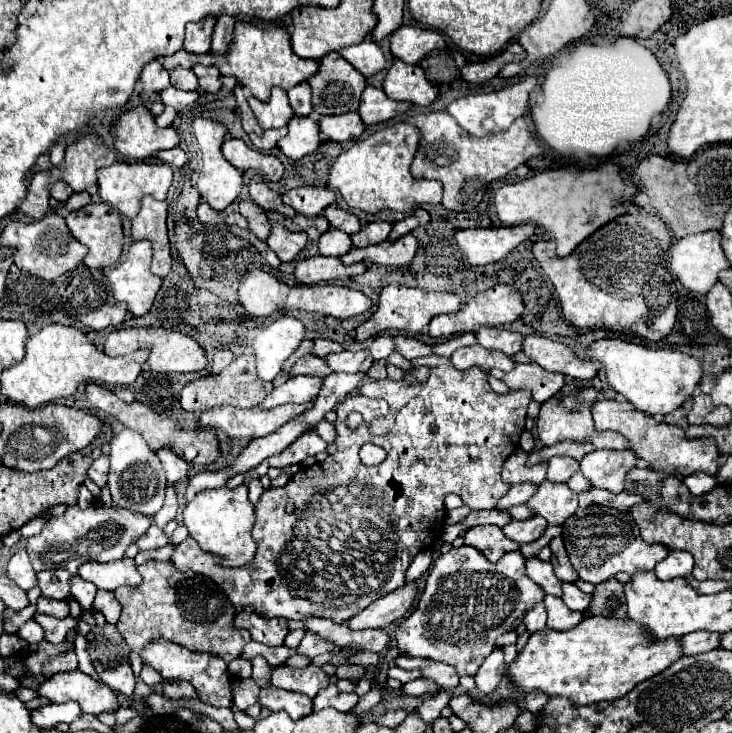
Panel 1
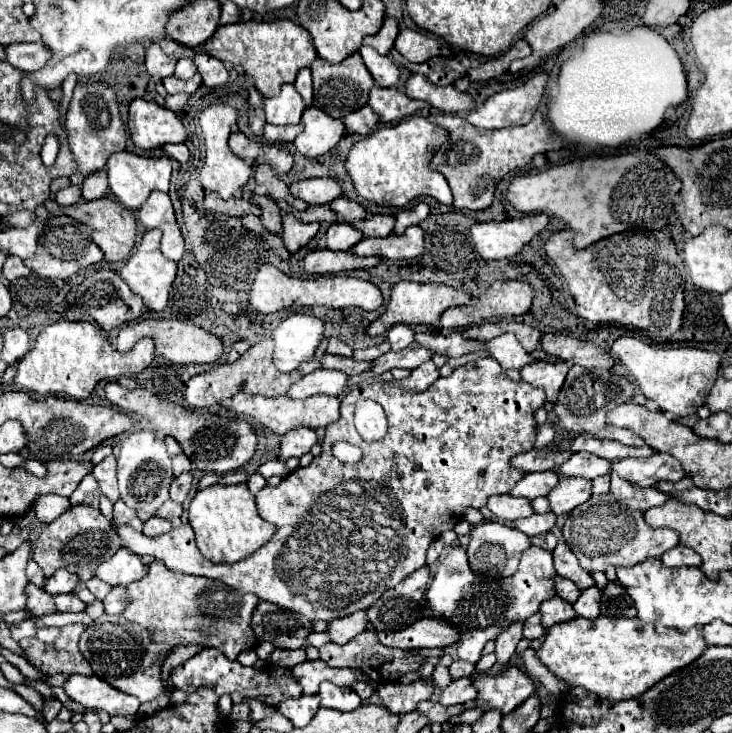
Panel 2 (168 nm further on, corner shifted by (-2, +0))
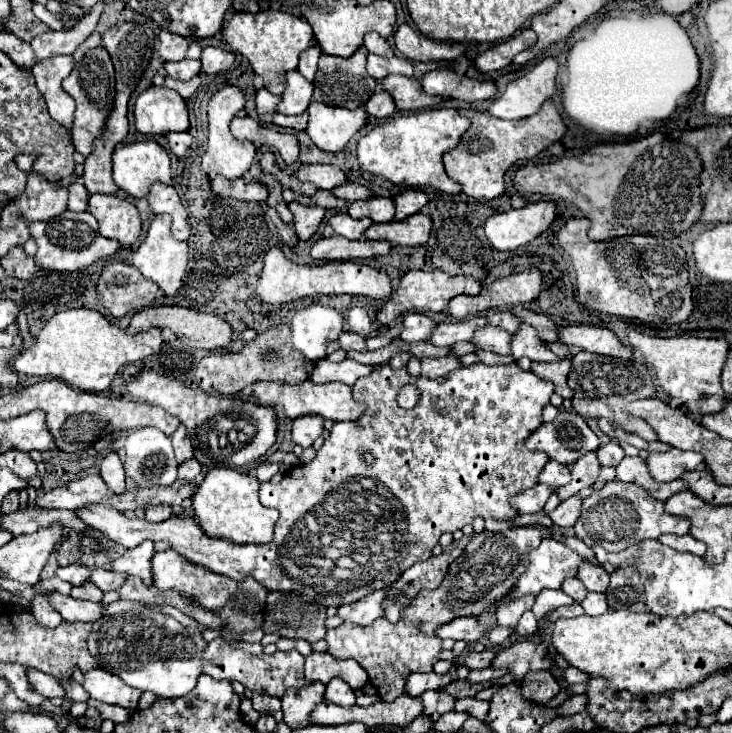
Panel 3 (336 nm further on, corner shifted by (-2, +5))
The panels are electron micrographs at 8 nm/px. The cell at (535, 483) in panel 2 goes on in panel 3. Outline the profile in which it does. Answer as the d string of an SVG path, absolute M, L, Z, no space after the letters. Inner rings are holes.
M550 460L544 466L544 470L540 472L540 482L548 484L548 486L554 486L554 488L564 486L568 480L570 480L570 468L566 464L556 462L556 460Z

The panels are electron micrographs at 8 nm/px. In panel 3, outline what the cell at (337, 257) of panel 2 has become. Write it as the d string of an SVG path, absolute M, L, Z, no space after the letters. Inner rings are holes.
M330 236L330 238L320 238L310 254L316 260L358 260L358 258L372 258L372 256L382 256L388 254L392 248L390 242L380 240L348 240L344 236Z

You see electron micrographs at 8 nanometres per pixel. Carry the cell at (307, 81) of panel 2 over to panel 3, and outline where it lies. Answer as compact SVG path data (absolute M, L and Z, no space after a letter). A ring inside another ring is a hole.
M312 44L310 48L306 48L300 56L300 64L298 64L298 72L304 74L304 78L308 80L314 80L314 74L316 74L316 64L318 64L318 58L322 54L322 48L318 44Z

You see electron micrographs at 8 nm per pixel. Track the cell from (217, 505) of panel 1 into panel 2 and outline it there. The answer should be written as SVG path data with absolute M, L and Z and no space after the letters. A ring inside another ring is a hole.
M246 483L228 487L212 485L200 489L190 503L188 519L196 533L196 545L200 553L212 563L236 563L240 559L246 559L262 545L266 545L274 535L274 527L260 519L254 495L248 491Z

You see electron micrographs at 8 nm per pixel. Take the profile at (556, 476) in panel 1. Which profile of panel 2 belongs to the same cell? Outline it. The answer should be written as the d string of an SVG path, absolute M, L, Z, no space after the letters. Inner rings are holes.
M574 453L568 461L564 461L556 471L564 477L584 477L594 479L598 475L606 475L610 467L610 461L600 459L596 455L588 453Z

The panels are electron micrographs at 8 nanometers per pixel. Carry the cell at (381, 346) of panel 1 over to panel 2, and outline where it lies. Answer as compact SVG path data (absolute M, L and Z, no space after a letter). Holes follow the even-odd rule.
M394 325L388 331L388 341L392 345L392 351L402 351L414 341L414 331L408 325Z

